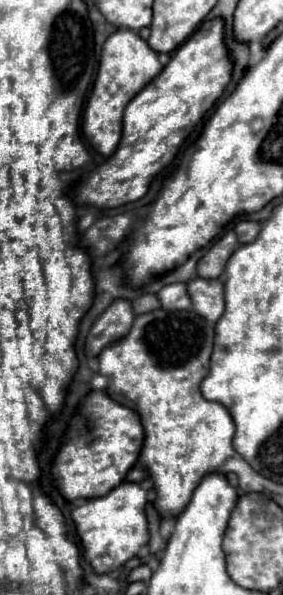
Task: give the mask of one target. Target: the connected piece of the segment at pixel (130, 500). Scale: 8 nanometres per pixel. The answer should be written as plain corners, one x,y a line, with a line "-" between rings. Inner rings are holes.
124,482
106,496
86,500
84,504
72,508
70,516
74,520
76,532
80,534
84,558
96,574
108,574
120,568
124,562
134,558
142,546
148,544
148,524
144,514
146,502
148,496
142,486

